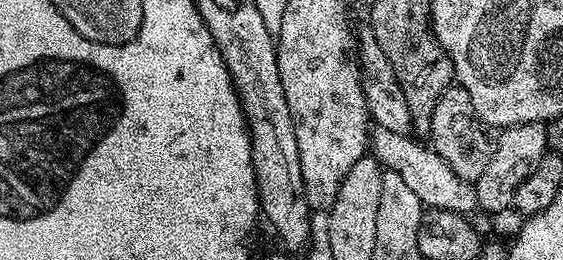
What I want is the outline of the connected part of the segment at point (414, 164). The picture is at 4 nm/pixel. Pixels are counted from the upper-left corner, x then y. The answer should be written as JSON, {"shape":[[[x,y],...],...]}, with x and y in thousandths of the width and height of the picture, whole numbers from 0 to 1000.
{"shape":[[[668,488],[655,527],[655,585],[657,596],[675,619],[682,650],[712,669],[712,685],[726,712],[726,731],[734,731],[734,746],[741,746],[744,773],[760,804],[776,800],[824,823],[837,823],[837,812],[845,812],[842,704],[826,685],[812,685],[812,669],[805,669],[805,654],[798,654],[798,631],[790,623],[790,608],[783,608],[783,592],[776,592],[771,569],[757,550],[751,554],[742,554],[737,531],[730,523],[698,515],[698,500]]]}

